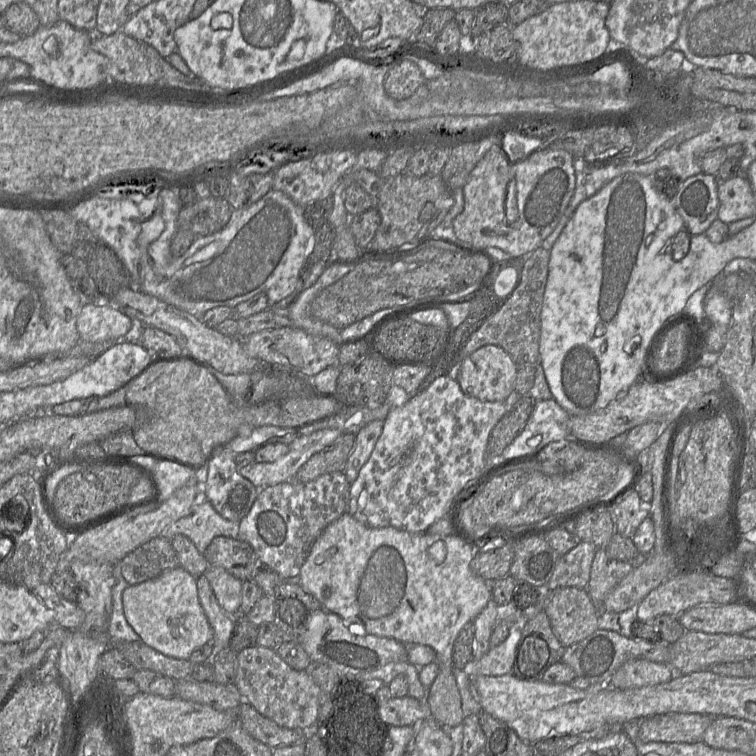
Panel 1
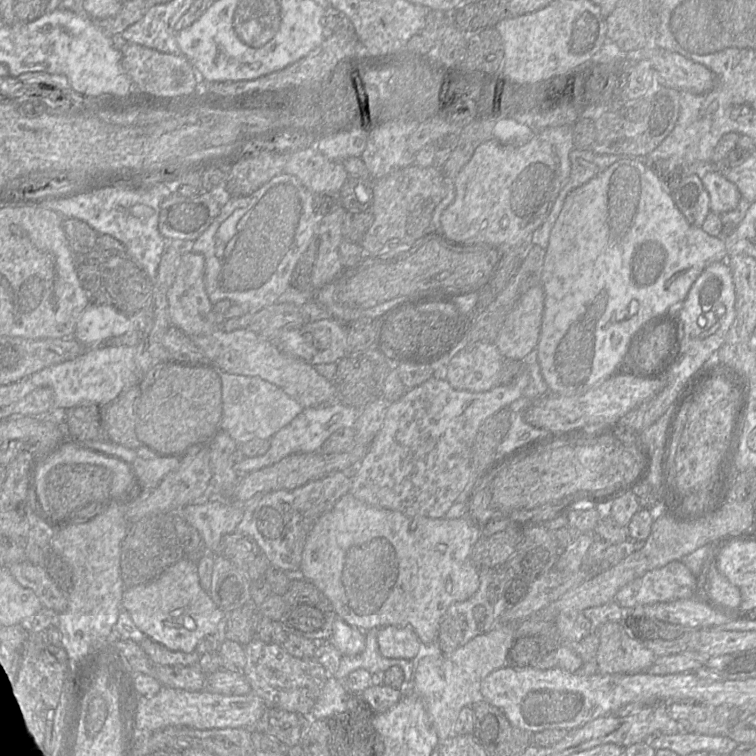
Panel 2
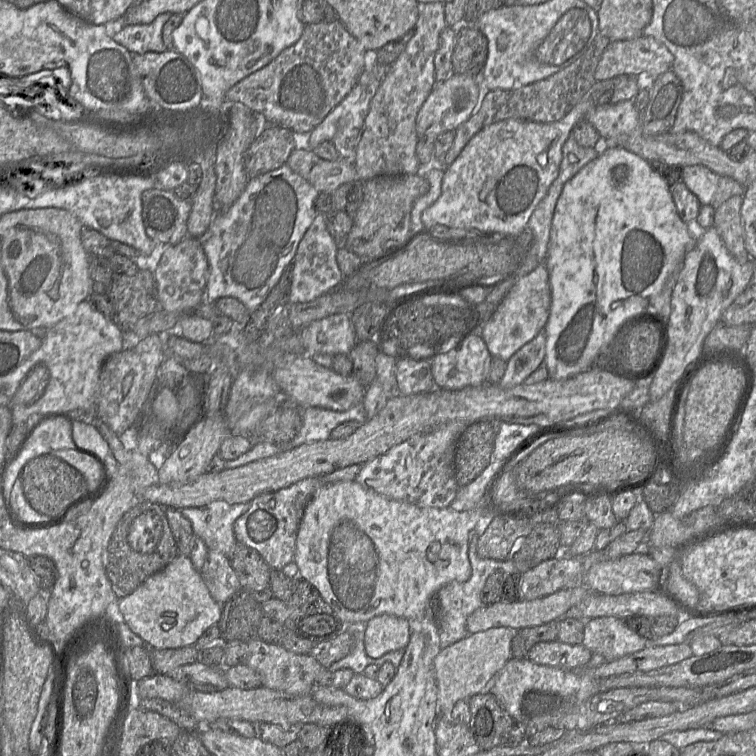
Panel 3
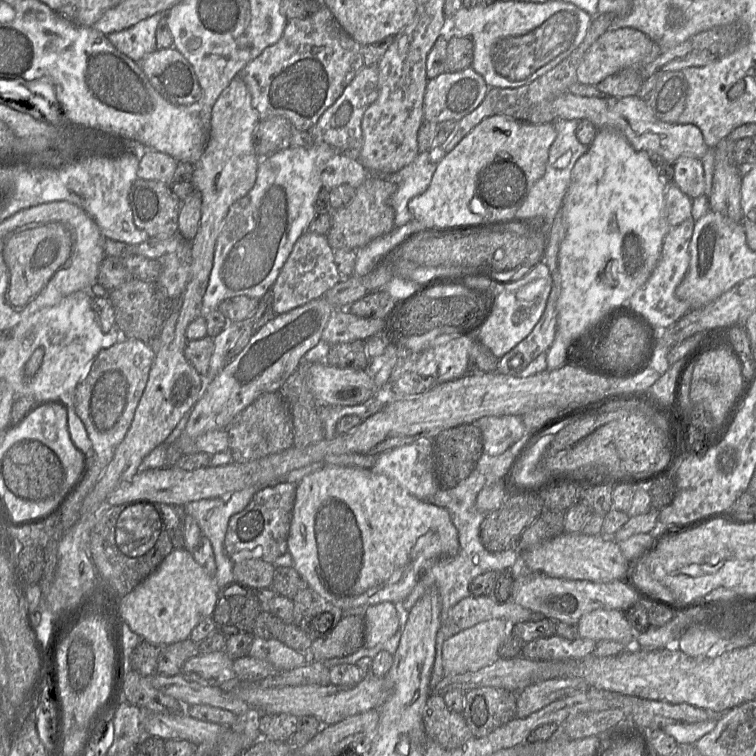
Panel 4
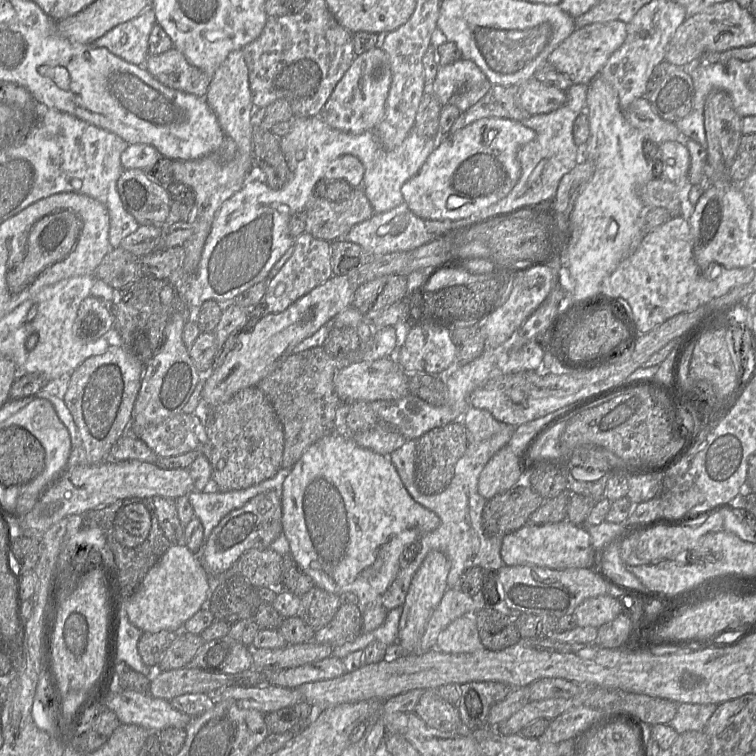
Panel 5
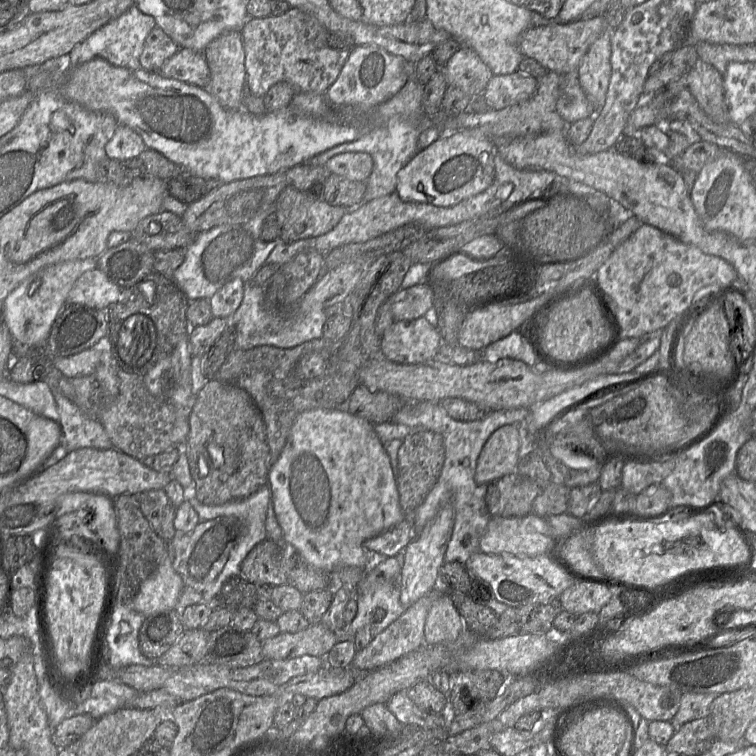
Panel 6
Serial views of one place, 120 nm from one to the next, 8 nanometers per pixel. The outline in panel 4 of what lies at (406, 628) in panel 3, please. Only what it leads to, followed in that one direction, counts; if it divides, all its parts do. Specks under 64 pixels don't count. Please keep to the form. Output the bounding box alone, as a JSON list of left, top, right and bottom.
[364,603,399,648]

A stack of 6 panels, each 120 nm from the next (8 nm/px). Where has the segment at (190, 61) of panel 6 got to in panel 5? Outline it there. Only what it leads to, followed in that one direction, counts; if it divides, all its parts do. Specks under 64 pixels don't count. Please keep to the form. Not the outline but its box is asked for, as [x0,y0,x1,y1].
[145,46,211,97]

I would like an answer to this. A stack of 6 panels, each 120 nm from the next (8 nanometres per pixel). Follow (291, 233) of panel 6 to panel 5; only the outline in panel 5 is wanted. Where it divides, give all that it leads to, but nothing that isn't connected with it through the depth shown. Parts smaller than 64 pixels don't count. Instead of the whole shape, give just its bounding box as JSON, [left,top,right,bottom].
[305,187,374,243]

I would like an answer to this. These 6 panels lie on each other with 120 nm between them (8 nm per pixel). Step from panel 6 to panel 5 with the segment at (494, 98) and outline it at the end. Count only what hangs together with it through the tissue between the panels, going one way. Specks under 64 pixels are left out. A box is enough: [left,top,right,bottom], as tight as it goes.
[518,78,567,115]

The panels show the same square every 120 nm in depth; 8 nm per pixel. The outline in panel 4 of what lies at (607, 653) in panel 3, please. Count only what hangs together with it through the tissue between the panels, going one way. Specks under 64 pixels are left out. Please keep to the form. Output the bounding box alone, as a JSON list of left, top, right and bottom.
[578,609,637,645]

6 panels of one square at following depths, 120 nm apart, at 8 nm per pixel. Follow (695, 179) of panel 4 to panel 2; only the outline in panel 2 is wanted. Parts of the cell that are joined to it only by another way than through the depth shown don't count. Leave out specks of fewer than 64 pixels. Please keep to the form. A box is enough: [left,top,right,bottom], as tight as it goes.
[695,168,741,215]

